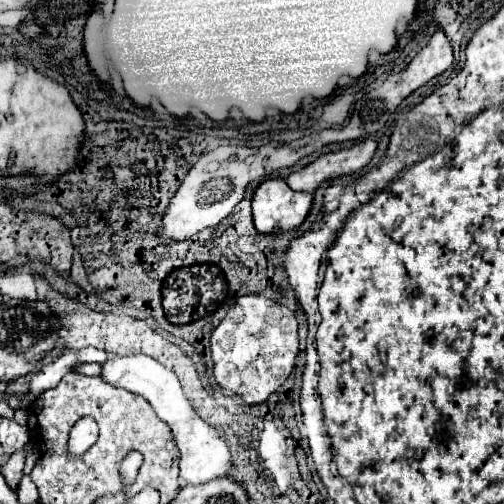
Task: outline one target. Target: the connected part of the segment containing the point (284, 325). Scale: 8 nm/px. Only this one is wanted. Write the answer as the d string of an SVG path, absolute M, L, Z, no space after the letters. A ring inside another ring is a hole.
M245 294L229 308L223 322L211 334L215 382L243 396L245 404L259 404L289 378L299 354L297 320L293 312L265 296Z

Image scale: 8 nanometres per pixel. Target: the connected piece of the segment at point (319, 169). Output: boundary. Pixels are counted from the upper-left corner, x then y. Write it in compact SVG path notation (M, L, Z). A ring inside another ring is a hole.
M365 140L351 148L323 154L309 166L305 166L297 172L291 172L287 176L287 184L295 192L311 192L313 194L321 182L325 182L329 178L345 176L345 174L355 174L361 168L365 168L371 162L375 150L377 150L377 142Z

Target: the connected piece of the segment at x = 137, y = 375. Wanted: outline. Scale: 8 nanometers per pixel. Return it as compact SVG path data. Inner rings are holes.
M135 354L135 356L109 356L109 360L103 364L103 376L105 382L127 388L129 392L135 392L143 396L153 410L163 418L163 422L169 424L169 428L175 434L175 442L181 452L179 460L179 478L183 478L187 484L201 484L209 482L213 478L221 476L231 476L233 460L227 444L219 436L219 432L203 420L187 400L177 376L173 370L161 366L157 360L145 356L145 354Z

